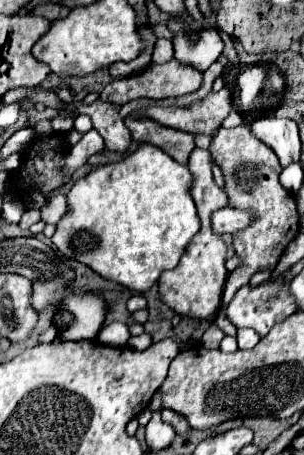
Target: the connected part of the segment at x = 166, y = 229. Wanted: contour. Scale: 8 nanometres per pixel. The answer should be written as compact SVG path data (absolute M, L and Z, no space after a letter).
M143 143L123 161L101 165L91 171L89 177L75 181L67 193L69 211L57 223L53 243L65 257L75 257L103 279L115 281L137 293L145 293L157 283L161 271L173 269L179 263L189 241L199 233L201 225L189 193L191 185L193 175L185 165L171 159L159 147Z

